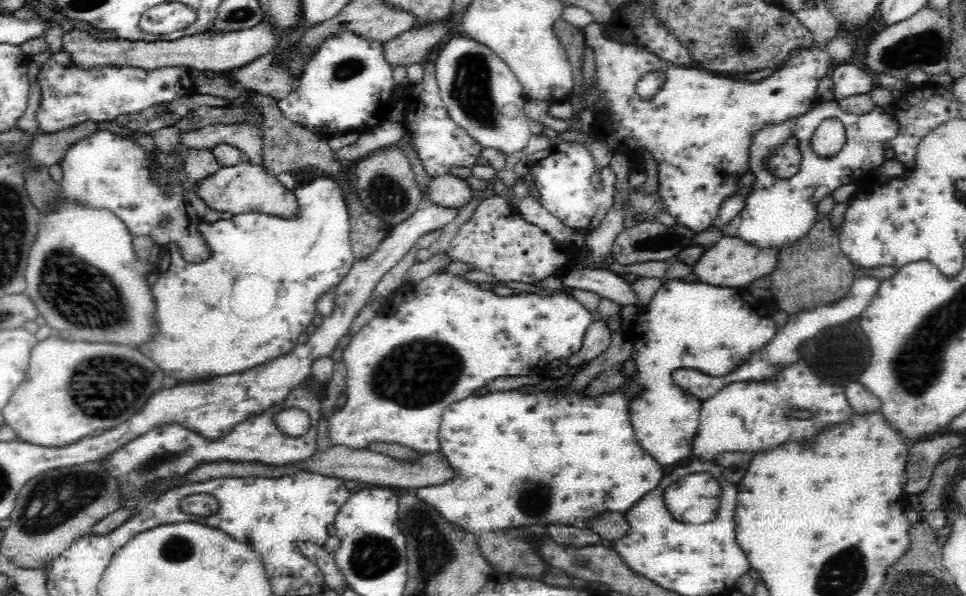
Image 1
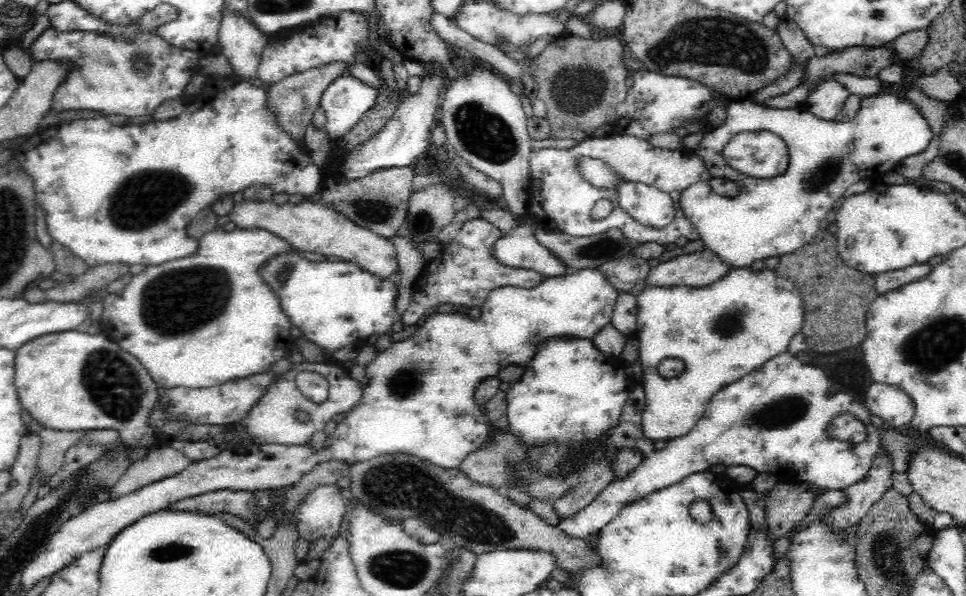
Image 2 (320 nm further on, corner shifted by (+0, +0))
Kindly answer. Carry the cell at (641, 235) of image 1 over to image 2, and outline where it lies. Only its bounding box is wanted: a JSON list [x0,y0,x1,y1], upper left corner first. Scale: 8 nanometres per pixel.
[534,227,638,274]

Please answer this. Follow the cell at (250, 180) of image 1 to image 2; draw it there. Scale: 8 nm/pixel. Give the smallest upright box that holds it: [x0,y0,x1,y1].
[229,200,399,279]

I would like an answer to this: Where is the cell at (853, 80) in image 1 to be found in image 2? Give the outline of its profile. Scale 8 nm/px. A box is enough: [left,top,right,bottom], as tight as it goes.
[800,81,848,121]

